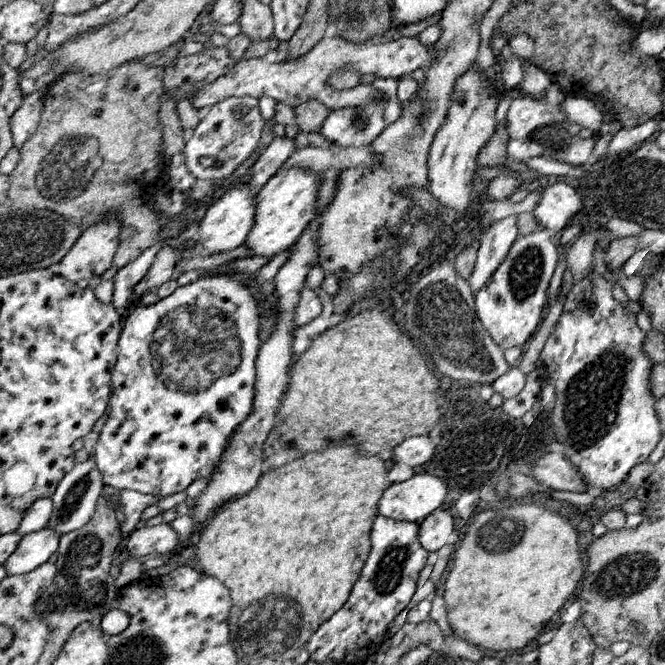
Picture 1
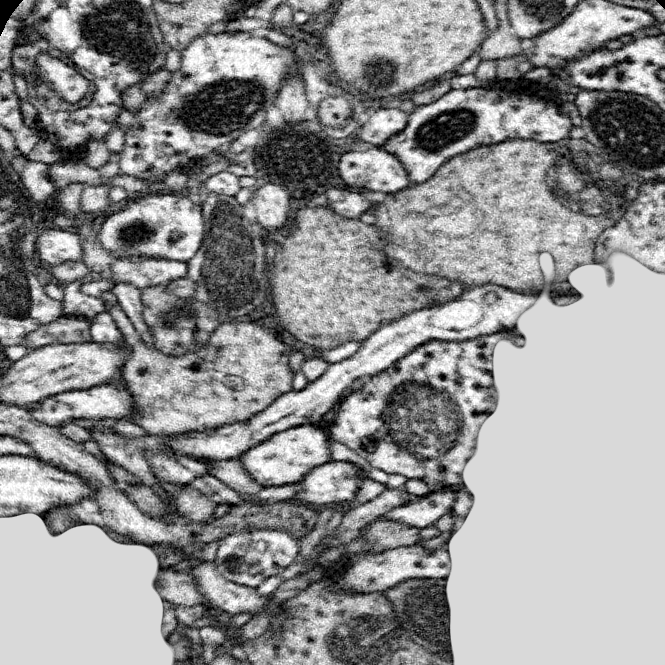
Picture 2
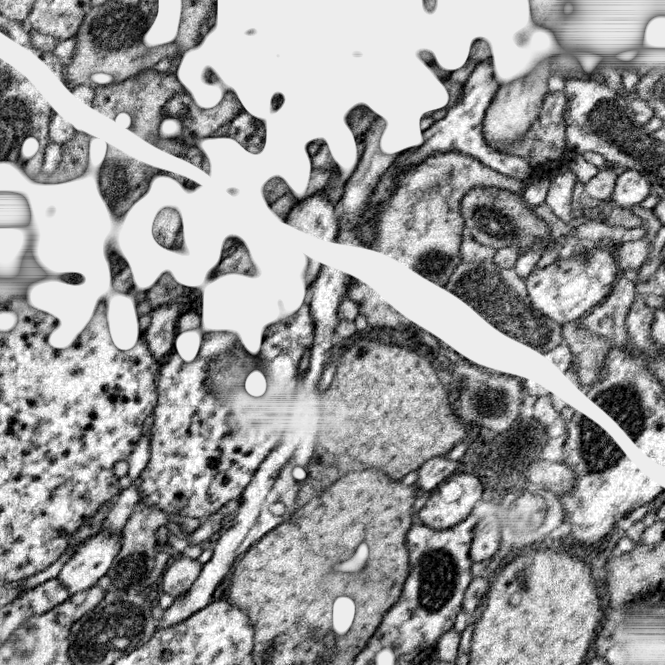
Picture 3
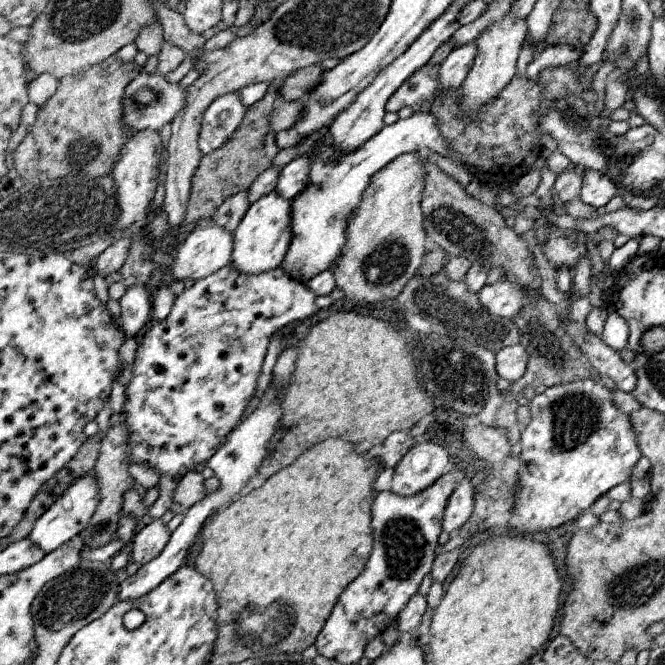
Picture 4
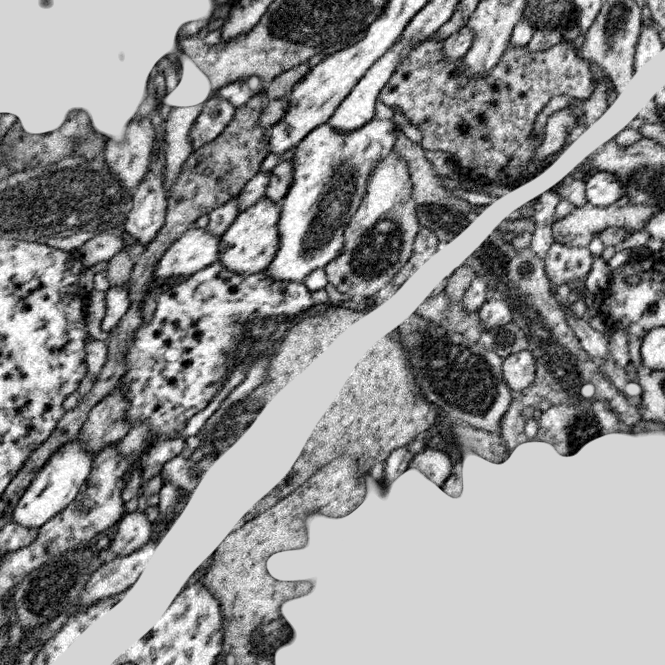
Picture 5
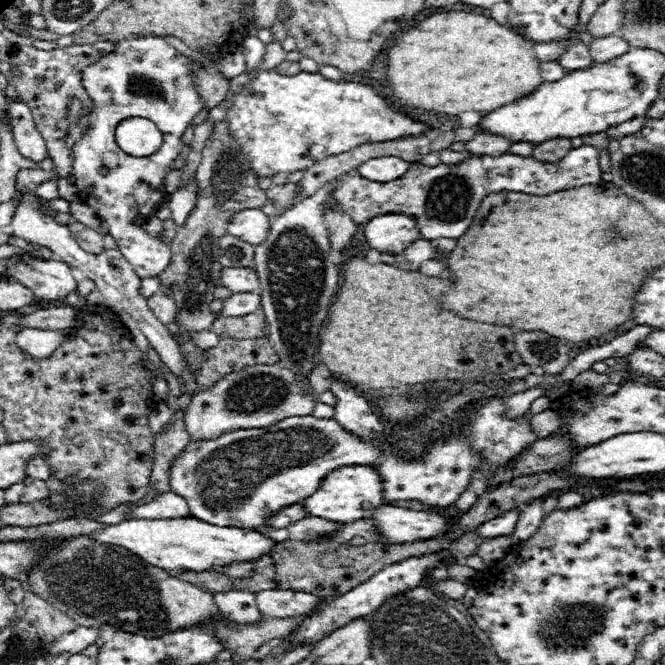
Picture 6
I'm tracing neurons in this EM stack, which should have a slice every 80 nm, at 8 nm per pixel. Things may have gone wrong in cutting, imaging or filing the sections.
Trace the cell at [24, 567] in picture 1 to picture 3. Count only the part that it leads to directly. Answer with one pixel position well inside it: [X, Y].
[96, 557]

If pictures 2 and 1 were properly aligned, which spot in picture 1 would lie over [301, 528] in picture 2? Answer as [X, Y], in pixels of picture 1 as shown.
[203, 187]

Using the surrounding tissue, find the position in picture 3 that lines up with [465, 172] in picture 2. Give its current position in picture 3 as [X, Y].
[391, 571]

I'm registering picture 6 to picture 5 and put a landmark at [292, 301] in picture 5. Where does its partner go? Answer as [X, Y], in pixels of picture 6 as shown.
[355, 415]

